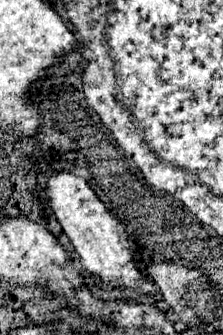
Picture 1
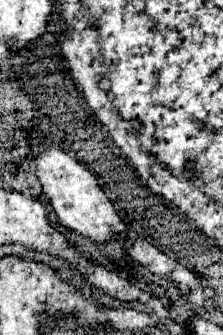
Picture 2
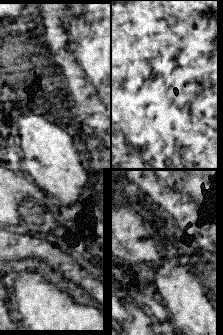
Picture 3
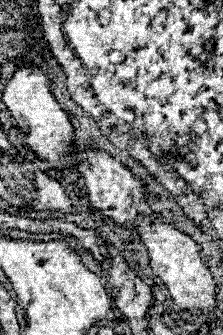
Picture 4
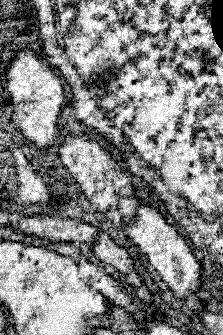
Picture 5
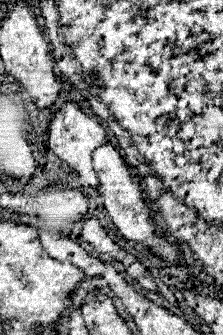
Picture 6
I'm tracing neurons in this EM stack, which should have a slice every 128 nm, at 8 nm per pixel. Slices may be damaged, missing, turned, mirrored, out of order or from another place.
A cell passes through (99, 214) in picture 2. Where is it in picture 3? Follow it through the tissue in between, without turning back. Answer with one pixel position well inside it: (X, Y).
(51, 155)

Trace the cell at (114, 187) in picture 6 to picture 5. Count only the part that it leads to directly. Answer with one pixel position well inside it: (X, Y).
(168, 252)

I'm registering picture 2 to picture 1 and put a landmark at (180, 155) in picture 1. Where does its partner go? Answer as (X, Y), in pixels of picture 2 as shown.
(183, 157)

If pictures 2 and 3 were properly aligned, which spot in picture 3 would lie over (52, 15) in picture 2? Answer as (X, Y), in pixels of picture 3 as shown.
(50, 17)

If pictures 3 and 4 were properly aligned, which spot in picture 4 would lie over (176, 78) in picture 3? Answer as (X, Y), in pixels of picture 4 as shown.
(181, 60)

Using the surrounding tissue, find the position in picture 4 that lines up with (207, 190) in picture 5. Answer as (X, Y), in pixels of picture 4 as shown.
(203, 174)

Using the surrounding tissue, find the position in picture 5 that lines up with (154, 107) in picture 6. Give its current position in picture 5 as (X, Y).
(151, 105)

